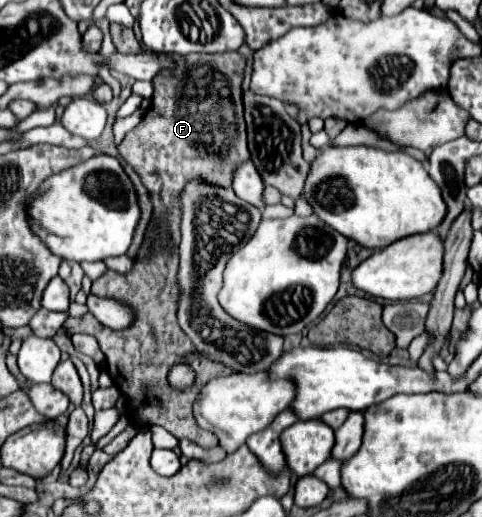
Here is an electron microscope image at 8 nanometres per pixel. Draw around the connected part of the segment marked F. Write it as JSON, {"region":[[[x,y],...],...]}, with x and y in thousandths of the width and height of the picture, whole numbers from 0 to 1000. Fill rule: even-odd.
{"region":[[[463,101],[463,104],[392,104],[392,108],[371,108],[367,116],[367,135],[346,139],[338,135],[326,143],[317,155],[322,178],[317,178],[317,201],[305,213],[297,236],[276,248],[272,255],[259,259],[255,275],[243,282],[247,298],[288,333],[297,356],[305,360],[313,387],[317,387],[317,426],[305,441],[301,468],[280,499],[280,518],[272,530],[243,530],[243,526],[222,526],[205,542],[193,545],[189,569],[214,573],[214,576],[234,576],[251,588],[268,588],[280,600],[276,627],[263,638],[247,642],[189,642],[189,650],[201,654],[210,681],[222,692],[222,720],[239,747],[247,750],[251,766],[272,781],[259,785],[259,805],[272,812],[272,820],[284,824],[338,824],[367,847],[388,847],[409,855],[421,867],[442,867],[454,859],[442,836],[425,836],[409,824],[400,809],[400,778],[413,762],[413,754],[442,731],[454,727],[454,704],[434,700],[421,692],[413,681],[405,681],[405,669],[396,658],[388,662],[388,646],[367,627],[363,615],[363,584],[367,584],[367,515],[371,515],[371,495],[367,495],[367,472],[371,472],[371,391],[367,379],[380,368],[384,352],[400,340],[417,340],[429,352],[454,356],[454,360],[479,360],[479,333],[492,317],[517,306],[512,290],[512,255],[508,255],[508,232],[504,232],[504,178],[500,178],[500,159],[504,159],[504,139],[500,135],[500,108],[496,101]],[[359,704],[392,704],[409,720],[409,735],[396,750],[388,754],[363,754],[346,743],[346,720]]]}

